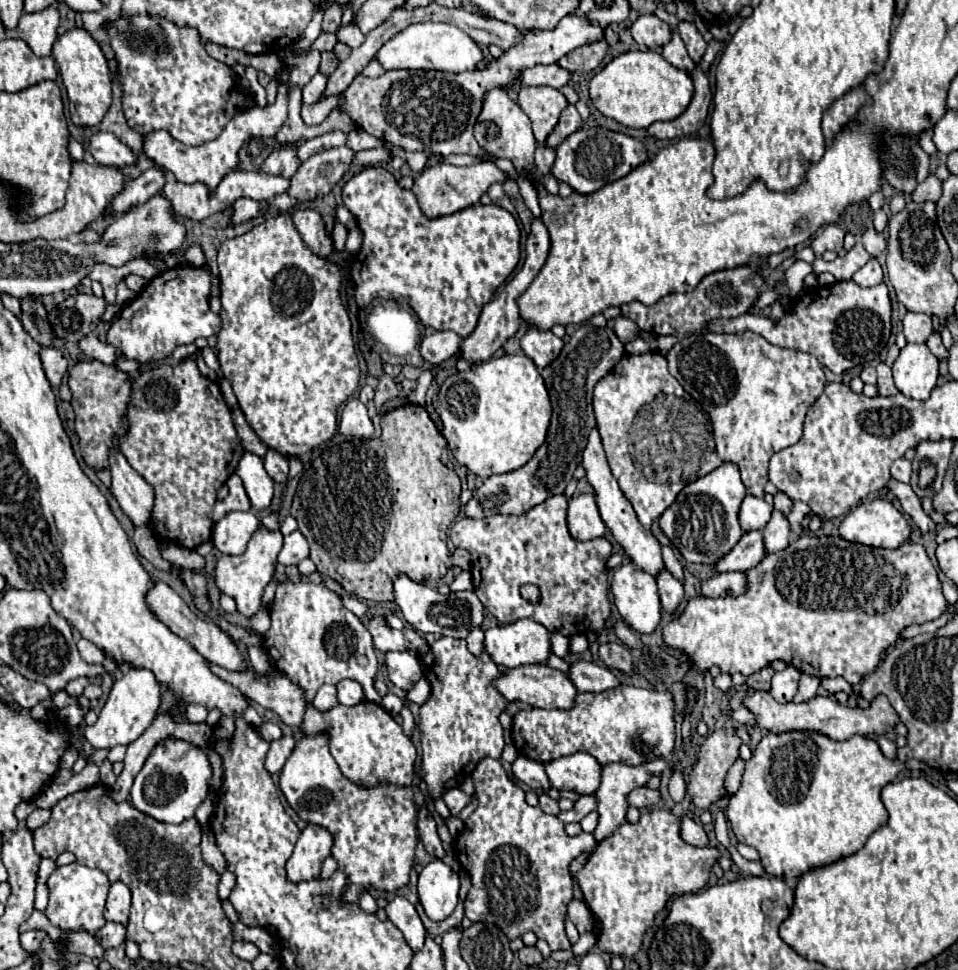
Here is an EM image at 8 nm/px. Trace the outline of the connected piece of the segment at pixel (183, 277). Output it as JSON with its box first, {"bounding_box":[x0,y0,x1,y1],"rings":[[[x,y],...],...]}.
{"bounding_box":[106,266,222,364],"rings":[[[176,266],[160,272],[154,280],[148,282],[148,286],[136,296],[136,300],[122,308],[106,334],[106,342],[114,346],[122,358],[144,364],[164,360],[180,344],[218,334],[222,320],[210,310],[210,286],[210,268]]]}

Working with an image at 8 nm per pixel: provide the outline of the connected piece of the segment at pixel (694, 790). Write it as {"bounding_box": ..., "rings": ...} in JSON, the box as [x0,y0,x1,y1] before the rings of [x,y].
{"bounding_box":[690,730,740,808],"rings":[[[716,730],[712,732],[704,744],[700,746],[698,762],[690,774],[690,794],[698,808],[708,808],[714,804],[726,790],[724,790],[724,776],[730,766],[738,758],[740,738],[734,730]]]}

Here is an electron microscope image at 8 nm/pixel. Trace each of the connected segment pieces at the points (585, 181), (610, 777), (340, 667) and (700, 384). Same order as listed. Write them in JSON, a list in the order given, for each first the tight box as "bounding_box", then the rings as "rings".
[{"bounding_box":[552,126,646,194],"rings":[[[600,126],[580,128],[576,134],[570,134],[558,148],[556,160],[552,164],[552,174],[558,182],[566,182],[578,194],[592,194],[606,184],[626,176],[630,170],[640,166],[646,160],[646,148],[636,138],[612,132]]]},{"bounding_box":[594,758,668,842],"rings":[[[656,758],[656,762],[648,762],[644,766],[620,766],[620,762],[612,764],[612,766],[604,766],[602,770],[602,780],[600,780],[600,788],[594,792],[594,800],[596,800],[596,812],[598,812],[598,826],[596,826],[596,832],[594,832],[594,838],[600,842],[604,838],[608,838],[608,834],[612,834],[612,830],[616,826],[622,826],[628,822],[626,818],[626,812],[630,808],[628,804],[628,796],[632,790],[640,788],[640,786],[646,786],[648,780],[652,776],[662,776],[666,770],[668,770],[668,762],[662,760],[662,758]]]},{"bounding_box":[262,576,382,704],"rings":[[[306,576],[300,580],[284,580],[278,584],[270,616],[272,626],[262,636],[262,646],[272,664],[302,688],[306,702],[314,700],[322,684],[338,684],[344,678],[356,680],[366,700],[376,704],[382,702],[374,688],[378,658],[372,648],[372,636],[364,622],[342,604],[342,598],[334,590],[326,584],[314,584]]]},{"bounding_box":[666,332,824,498],"rings":[[[756,332],[742,334],[692,334],[692,338],[680,338],[672,350],[666,354],[670,374],[680,382],[680,386],[708,412],[712,420],[716,452],[724,462],[734,462],[740,468],[742,482],[750,496],[762,498],[764,484],[768,482],[768,460],[774,452],[784,450],[796,444],[802,438],[804,414],[810,404],[824,390],[824,372],[820,362],[806,352],[786,350],[780,346],[772,346]]]}]

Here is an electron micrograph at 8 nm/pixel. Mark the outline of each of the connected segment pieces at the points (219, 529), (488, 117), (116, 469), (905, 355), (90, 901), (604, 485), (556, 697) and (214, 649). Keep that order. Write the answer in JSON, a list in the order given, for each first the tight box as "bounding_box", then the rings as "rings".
[{"bounding_box":[212,512,260,554],"rings":[[[228,512],[222,520],[214,524],[212,542],[222,554],[242,554],[250,536],[260,526],[254,512]]]},{"bounding_box":[474,88,536,170],"rings":[[[490,88],[484,94],[482,110],[474,126],[474,138],[484,150],[494,154],[496,158],[508,158],[516,166],[516,170],[522,170],[524,166],[532,166],[536,140],[532,136],[528,116],[520,110],[518,102],[514,102],[504,88]]]},{"bounding_box":[110,448,154,526],"rings":[[[118,448],[110,450],[110,474],[112,474],[112,494],[120,508],[132,520],[134,526],[146,526],[150,520],[150,510],[154,504],[154,492],[144,482],[144,478],[126,462]]]},{"bounding_box":[892,344,938,400],"rings":[[[906,344],[892,364],[896,388],[910,398],[926,400],[938,382],[938,358],[926,344]]]},{"bounding_box":[46,862,110,936],"rings":[[[76,862],[68,864],[68,866],[60,866],[48,878],[50,902],[46,908],[46,916],[62,932],[86,930],[90,936],[94,936],[106,924],[104,906],[106,906],[108,890],[110,890],[110,880],[102,870],[88,868],[88,866],[82,866]]]},{"bounding_box":[582,428,664,576],"rings":[[[596,428],[592,430],[592,434],[588,438],[588,446],[586,446],[584,454],[582,454],[582,466],[586,470],[588,484],[594,488],[596,504],[598,504],[598,510],[600,510],[600,516],[602,516],[604,524],[612,530],[614,538],[620,542],[620,546],[632,558],[632,562],[636,566],[640,566],[644,572],[656,576],[664,568],[662,554],[660,554],[660,542],[654,538],[654,534],[650,530],[644,530],[644,526],[636,518],[636,512],[634,512],[632,504],[624,498],[624,494],[622,494],[622,490],[620,490],[620,486],[618,486],[616,478],[612,476],[610,466],[606,462],[606,454],[602,450],[602,442],[600,442],[600,436],[598,436]]]},{"bounding_box":[496,664,580,710],"rings":[[[546,664],[544,666],[520,666],[514,670],[504,670],[504,678],[500,678],[500,682],[496,682],[496,688],[508,700],[520,700],[524,704],[546,708],[546,710],[552,710],[552,706],[556,706],[560,710],[570,710],[570,708],[574,708],[576,696],[580,694],[578,688],[572,684],[572,680],[564,672],[554,670]]]},{"bounding_box":[148,582,248,672],"rings":[[[154,582],[154,588],[148,592],[148,606],[156,614],[156,618],[160,618],[174,634],[188,640],[208,662],[212,662],[220,668],[226,668],[230,672],[246,672],[248,670],[248,662],[244,660],[244,654],[238,650],[236,642],[216,622],[198,618],[168,584]]]}]

